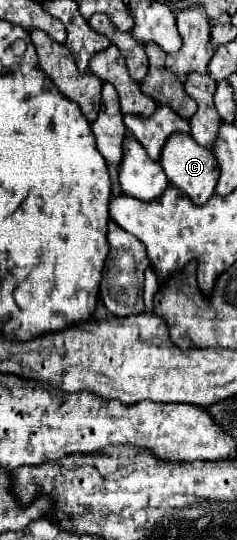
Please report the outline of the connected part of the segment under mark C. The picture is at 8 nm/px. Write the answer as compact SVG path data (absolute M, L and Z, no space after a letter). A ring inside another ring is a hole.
M174 135L174 139L170 139L170 143L162 149L160 165L164 167L170 185L184 191L194 205L204 205L214 195L216 181L220 175L216 157L210 149L198 145L190 135Z

